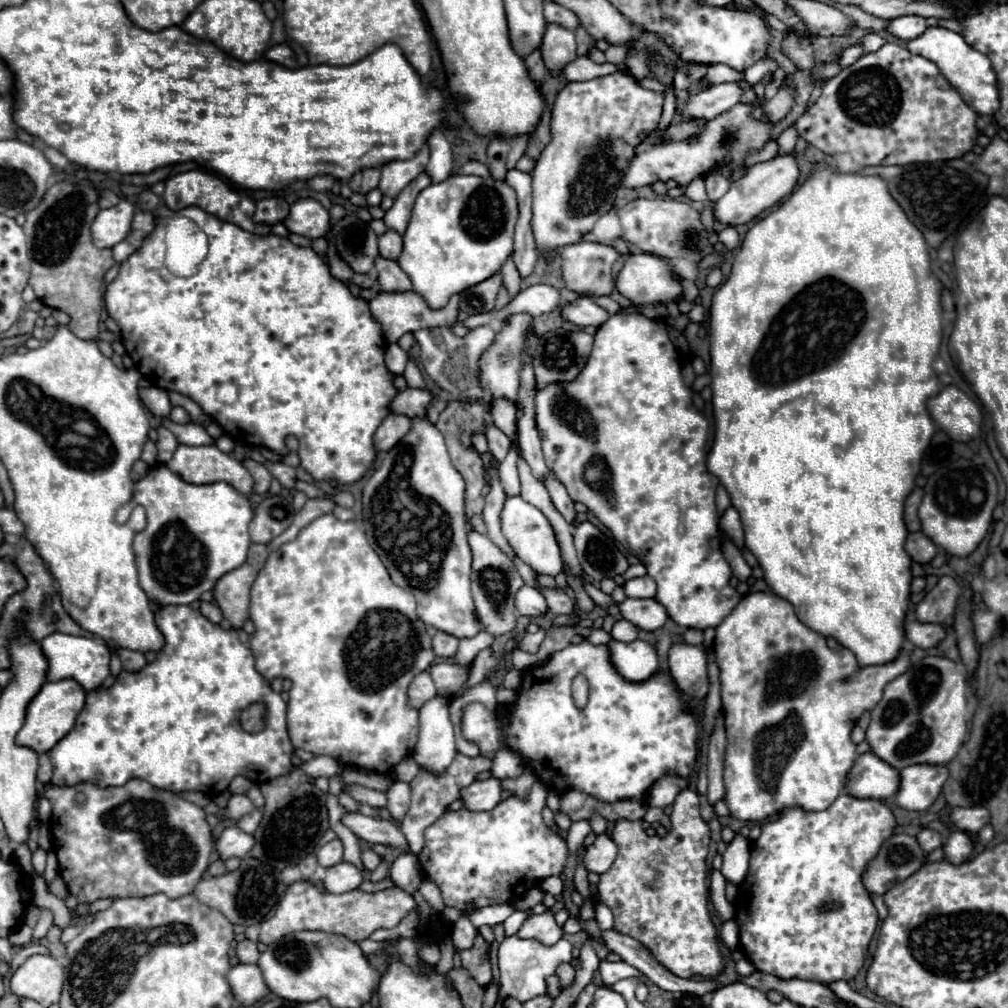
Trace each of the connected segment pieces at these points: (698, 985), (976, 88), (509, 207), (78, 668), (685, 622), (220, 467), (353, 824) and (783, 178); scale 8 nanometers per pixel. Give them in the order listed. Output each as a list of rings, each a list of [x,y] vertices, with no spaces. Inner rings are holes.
[[[603,931],[603,939],[609,951],[621,955],[623,961],[639,969],[647,979],[651,979],[659,989],[663,991],[679,991],[679,993],[695,993],[695,995],[705,995],[709,991],[715,991],[721,987],[715,981],[693,981],[693,979],[681,979],[669,973],[651,953],[641,945],[637,939],[617,933],[617,931]]]
[[[929,27],[921,37],[907,43],[907,49],[915,55],[921,55],[941,69],[941,73],[949,79],[949,83],[959,91],[963,101],[977,111],[979,115],[993,115],[999,109],[999,89],[997,89],[997,75],[991,67],[987,55],[975,51],[967,41],[949,29],[943,27]]]
[[[451,175],[441,183],[431,183],[419,193],[397,263],[409,275],[413,291],[425,297],[429,307],[441,309],[451,295],[499,273],[505,259],[513,253],[517,217],[517,197],[507,181]]]
[[[51,633],[41,641],[41,651],[47,657],[47,679],[61,681],[61,679],[75,679],[85,691],[97,689],[109,675],[109,657],[111,651],[101,641],[89,637],[75,637],[65,633]]]
[[[619,313],[613,315],[609,321],[605,321],[597,333],[595,333],[595,343],[593,343],[593,353],[589,355],[589,361],[585,363],[585,369],[569,381],[569,385],[545,385],[545,389],[537,391],[537,429],[541,433],[541,445],[543,445],[543,455],[547,467],[553,471],[553,475],[565,485],[567,493],[571,495],[573,501],[581,501],[609,531],[611,535],[639,561],[647,567],[647,575],[651,575],[657,583],[657,595],[655,599],[665,605],[669,617],[683,625],[683,627],[693,627],[693,629],[707,629],[707,627],[717,627],[737,605],[741,595],[731,587],[731,567],[727,565],[725,557],[720,546],[719,537],[717,537],[717,509],[715,509],[715,489],[719,485],[717,477],[713,477],[707,471],[705,465],[705,443],[709,435],[709,423],[707,419],[691,405],[691,389],[683,383],[681,377],[681,365],[677,359],[675,345],[669,339],[669,333],[665,325],[647,319],[641,313]],[[593,457],[601,457],[607,465],[609,471],[609,481],[605,483],[605,489],[595,489],[585,481],[585,467]]]
[[[179,445],[167,467],[187,483],[205,485],[225,481],[243,495],[251,495],[253,491],[251,473],[235,457],[219,451],[215,445]]]
[[[355,811],[355,813],[345,813],[341,823],[367,843],[383,843],[383,845],[407,849],[405,835],[401,833],[401,829],[395,821],[373,819],[373,817],[365,817]]]
[[[779,155],[779,157],[773,157],[767,163],[759,163],[759,165],[751,167],[745,177],[731,183],[731,189],[715,203],[713,215],[719,223],[731,225],[731,227],[749,223],[759,213],[763,213],[765,209],[773,207],[777,201],[787,197],[793,191],[793,187],[797,183],[797,177],[799,177],[799,169],[797,169],[797,163],[795,163],[793,155],[783,155],[783,157]]]

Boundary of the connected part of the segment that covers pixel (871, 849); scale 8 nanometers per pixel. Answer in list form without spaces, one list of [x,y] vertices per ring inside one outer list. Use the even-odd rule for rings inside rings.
[[[841,793],[831,807],[827,807],[825,811],[803,811],[799,807],[793,809],[785,809],[779,813],[777,819],[767,821],[761,827],[761,835],[757,841],[753,841],[751,845],[751,865],[749,865],[749,873],[745,877],[745,881],[739,885],[739,895],[735,899],[735,909],[737,911],[737,921],[739,921],[739,947],[741,951],[749,957],[749,961],[755,965],[757,971],[781,977],[781,979],[809,979],[809,981],[819,981],[819,983],[831,983],[831,981],[849,981],[857,975],[857,971],[861,969],[863,961],[865,961],[865,951],[869,947],[869,941],[873,939],[873,933],[877,929],[877,911],[873,907],[871,895],[865,889],[863,881],[861,881],[861,873],[865,871],[867,863],[877,855],[879,847],[883,845],[883,841],[887,841],[893,835],[895,829],[895,817],[889,811],[889,807],[881,801],[875,799],[855,799],[847,793]]]

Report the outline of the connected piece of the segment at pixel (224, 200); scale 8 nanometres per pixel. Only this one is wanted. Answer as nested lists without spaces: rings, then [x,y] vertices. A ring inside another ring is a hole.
[[[202,168],[179,173],[175,177],[166,179],[163,203],[171,211],[181,211],[185,207],[195,205],[195,207],[201,207],[203,211],[207,211],[207,213],[211,213],[211,215],[215,215],[215,217],[219,217],[223,221],[229,221],[233,225],[239,225],[245,231],[251,231],[251,233],[257,233],[257,235],[269,235],[271,233],[271,229],[267,225],[253,223],[251,217],[255,213],[255,203],[253,203],[253,199],[247,193],[243,193],[239,189],[233,189],[221,177]]]

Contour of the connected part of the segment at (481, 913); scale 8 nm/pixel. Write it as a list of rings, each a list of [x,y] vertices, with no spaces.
[[[501,903],[501,905],[489,905],[489,907],[481,907],[477,911],[473,911],[469,915],[469,921],[475,925],[475,927],[481,927],[481,925],[497,925],[497,923],[503,923],[511,913],[515,911],[515,907],[511,903]]]

